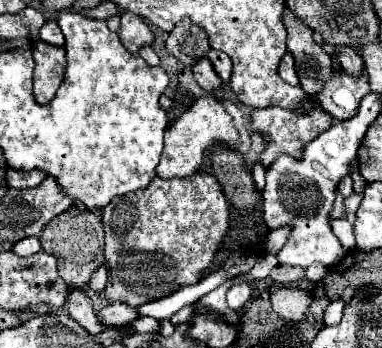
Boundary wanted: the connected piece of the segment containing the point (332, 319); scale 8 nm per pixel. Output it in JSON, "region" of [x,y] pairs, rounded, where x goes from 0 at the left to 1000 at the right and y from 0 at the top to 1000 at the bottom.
{"region":[[[869,865],[859,876],[859,888],[848,894],[848,928],[853,934],[885,934],[895,917],[895,888],[901,888],[895,865]]]}

